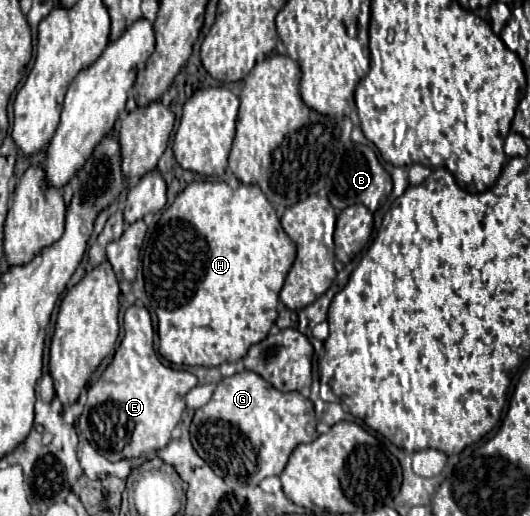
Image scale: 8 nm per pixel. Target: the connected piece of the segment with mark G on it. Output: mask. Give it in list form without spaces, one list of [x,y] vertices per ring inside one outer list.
[[[242,371],[222,379],[214,389],[212,399],[194,413],[190,433],[194,437],[194,445],[198,445],[198,455],[212,467],[212,471],[216,471],[216,475],[220,475],[224,481],[238,479],[246,481],[248,485],[258,485],[268,475],[280,475],[290,453],[298,445],[312,443],[318,437],[312,401],[298,391],[282,393],[252,371]]]

